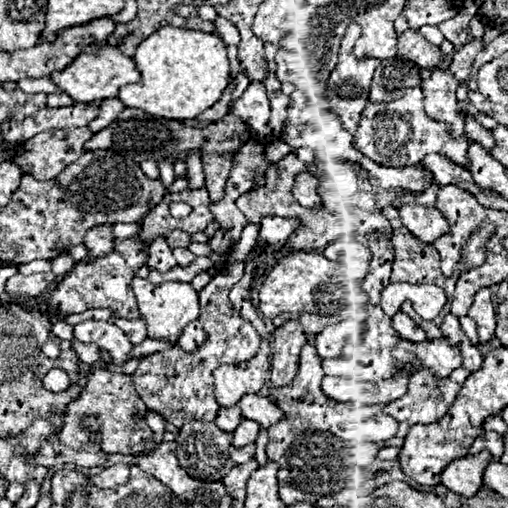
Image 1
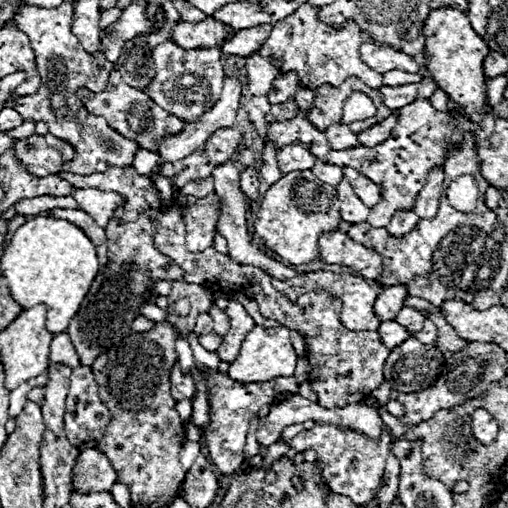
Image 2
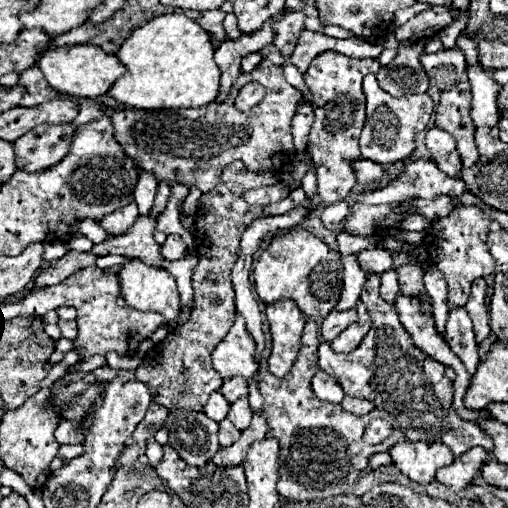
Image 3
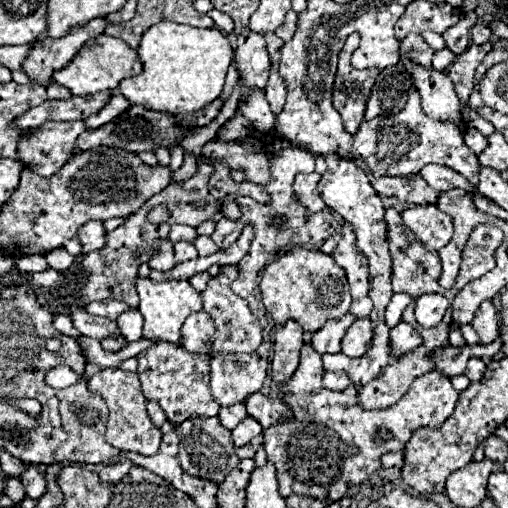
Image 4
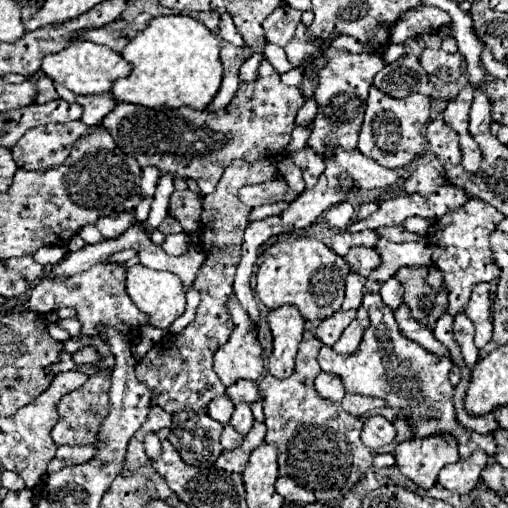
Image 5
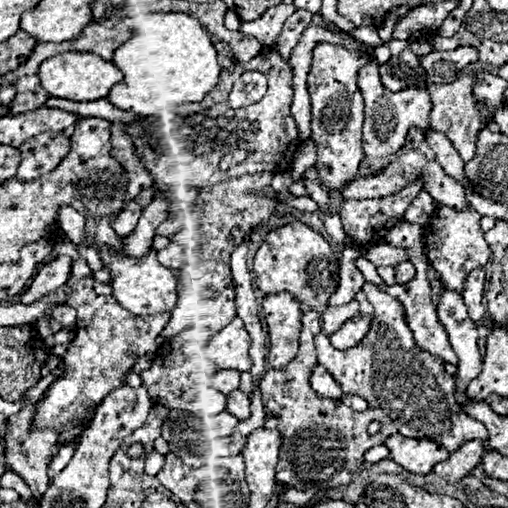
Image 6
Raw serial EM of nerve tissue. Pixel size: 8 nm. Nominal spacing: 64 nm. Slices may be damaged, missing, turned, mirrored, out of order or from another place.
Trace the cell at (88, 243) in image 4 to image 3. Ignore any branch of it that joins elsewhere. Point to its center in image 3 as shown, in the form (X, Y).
(117, 223)

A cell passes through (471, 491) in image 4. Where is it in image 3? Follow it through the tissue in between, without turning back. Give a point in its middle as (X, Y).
(465, 469)

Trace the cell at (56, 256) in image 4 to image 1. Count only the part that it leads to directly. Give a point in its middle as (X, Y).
(62, 265)

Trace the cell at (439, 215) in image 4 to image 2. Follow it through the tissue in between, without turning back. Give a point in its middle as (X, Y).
(288, 84)

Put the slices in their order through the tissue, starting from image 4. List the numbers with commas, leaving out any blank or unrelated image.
4, 1, 2, 5, 3, 6

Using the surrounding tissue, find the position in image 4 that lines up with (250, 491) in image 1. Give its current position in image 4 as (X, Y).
(249, 485)

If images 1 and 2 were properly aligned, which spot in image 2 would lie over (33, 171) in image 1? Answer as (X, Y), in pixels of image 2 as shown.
(98, 435)

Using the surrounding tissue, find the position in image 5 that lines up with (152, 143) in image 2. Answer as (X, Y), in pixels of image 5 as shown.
(326, 121)

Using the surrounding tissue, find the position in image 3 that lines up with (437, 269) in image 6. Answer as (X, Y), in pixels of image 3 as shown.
(438, 274)

